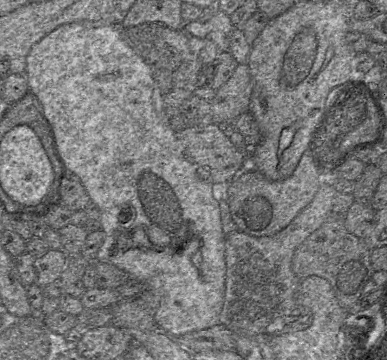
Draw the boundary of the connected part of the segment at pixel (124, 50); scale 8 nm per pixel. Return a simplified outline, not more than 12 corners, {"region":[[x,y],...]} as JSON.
{"region":[[120,25],[37,42],[29,91],[101,213],[95,262],[173,338],[219,324],[218,186]]}

